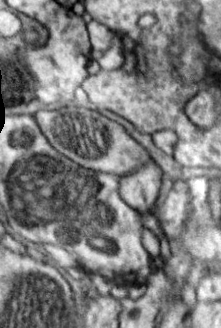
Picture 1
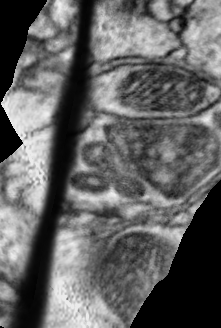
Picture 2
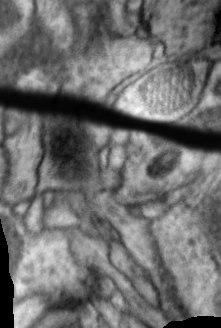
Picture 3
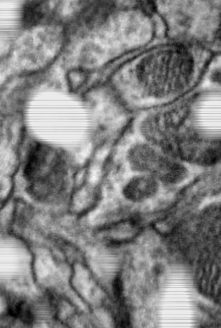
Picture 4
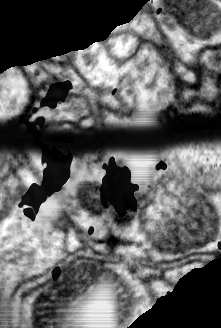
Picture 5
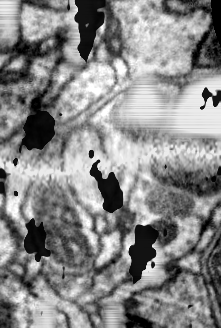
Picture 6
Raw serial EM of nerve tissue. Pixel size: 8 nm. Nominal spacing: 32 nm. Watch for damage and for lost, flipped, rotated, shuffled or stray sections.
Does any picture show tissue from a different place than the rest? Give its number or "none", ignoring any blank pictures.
none

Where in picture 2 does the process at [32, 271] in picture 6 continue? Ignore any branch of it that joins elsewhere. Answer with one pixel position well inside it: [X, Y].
[14, 186]

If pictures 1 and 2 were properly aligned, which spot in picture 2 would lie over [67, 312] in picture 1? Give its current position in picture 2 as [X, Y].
[102, 259]

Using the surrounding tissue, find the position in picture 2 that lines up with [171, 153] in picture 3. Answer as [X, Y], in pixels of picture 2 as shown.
[100, 182]

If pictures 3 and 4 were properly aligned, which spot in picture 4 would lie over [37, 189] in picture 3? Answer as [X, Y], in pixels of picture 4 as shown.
[10, 195]

